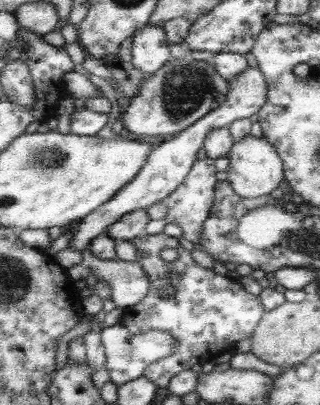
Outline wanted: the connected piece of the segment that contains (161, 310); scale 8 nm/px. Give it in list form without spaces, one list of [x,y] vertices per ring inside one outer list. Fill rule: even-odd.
[[[160,232],[134,238],[132,243],[136,249],[146,252],[141,264],[149,275],[151,288],[149,294],[138,305],[129,307],[134,317],[122,323],[135,334],[150,330],[169,331],[178,342],[178,349],[174,355],[164,357],[146,369],[147,379],[156,383],[159,388],[168,389],[178,373],[213,362],[219,355],[233,351],[238,342],[250,339],[267,311],[259,295],[248,293],[238,279],[219,275],[213,268],[198,265],[192,259],[190,251],[180,245],[177,237]],[[166,247],[175,247],[179,256],[171,262],[164,261],[162,251]],[[166,283],[173,284],[176,289],[171,298],[164,298],[160,294],[160,289]]]

